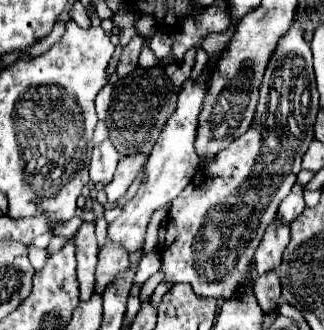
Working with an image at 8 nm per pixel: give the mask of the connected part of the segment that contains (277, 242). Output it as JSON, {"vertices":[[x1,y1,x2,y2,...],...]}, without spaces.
{"vertices":[[274,218,274,222,266,228,264,238,254,254,258,276,262,276,268,270,276,270,280,266,282,252,288,246,288,240,290,240,290,226,284,224,280,218]]}

